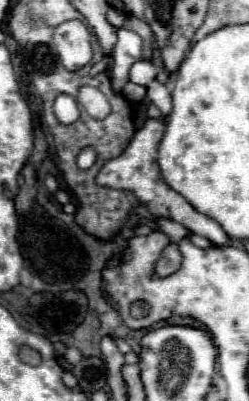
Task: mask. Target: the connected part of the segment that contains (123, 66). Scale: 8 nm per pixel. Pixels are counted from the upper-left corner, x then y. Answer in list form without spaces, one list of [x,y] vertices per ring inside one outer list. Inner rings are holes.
[[[121,27],[119,29],[119,41],[113,51],[113,93],[119,95],[123,85],[129,79],[129,67],[143,59],[143,41],[137,33]]]

